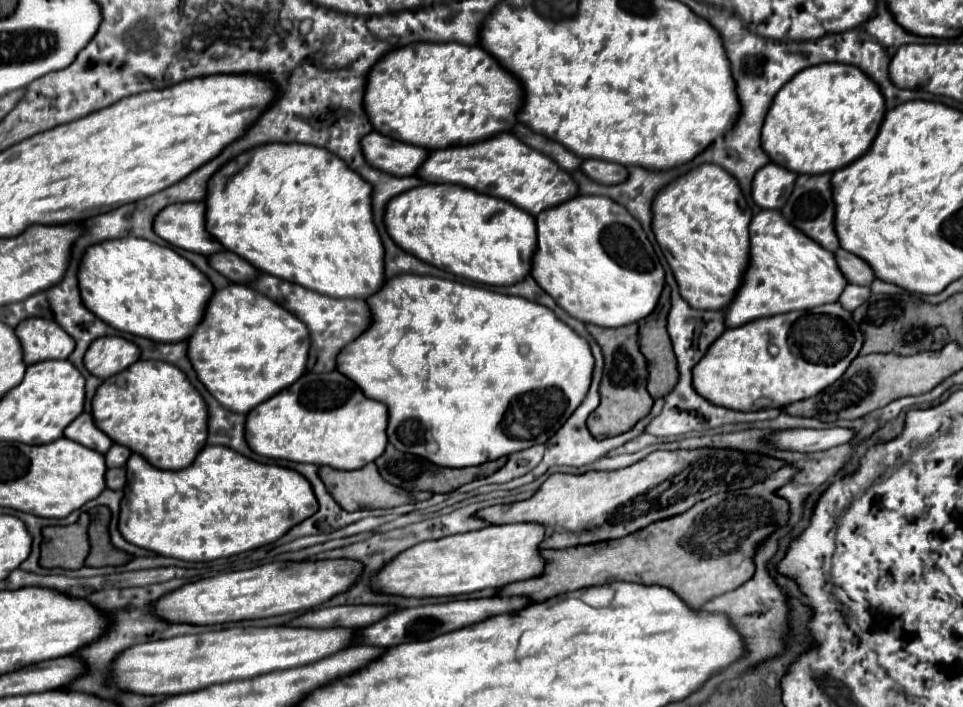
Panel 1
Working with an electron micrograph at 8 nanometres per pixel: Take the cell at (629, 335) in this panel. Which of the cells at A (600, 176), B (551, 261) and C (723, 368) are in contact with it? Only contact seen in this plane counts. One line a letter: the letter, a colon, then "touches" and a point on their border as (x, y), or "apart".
A: apart
B: touches (610, 328)
C: apart

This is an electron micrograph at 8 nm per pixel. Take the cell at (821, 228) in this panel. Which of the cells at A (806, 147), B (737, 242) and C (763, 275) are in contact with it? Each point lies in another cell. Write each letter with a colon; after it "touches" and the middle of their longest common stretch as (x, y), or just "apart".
A: touches (815, 173)
B: apart
C: touches (805, 233)

